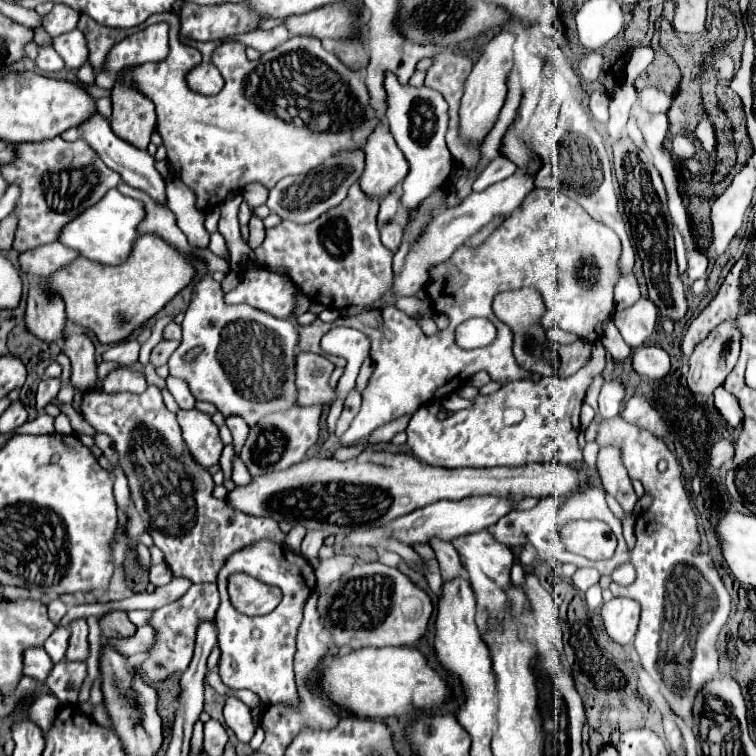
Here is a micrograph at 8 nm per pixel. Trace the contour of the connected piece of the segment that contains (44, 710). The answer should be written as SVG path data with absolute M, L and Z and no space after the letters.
M51 693L39 695L35 699L35 707L31 707L31 717L37 721L37 725L41 725L41 729L45 733L49 733L59 709L61 709L61 703L59 703L59 699L55 699L55 695L51 695Z

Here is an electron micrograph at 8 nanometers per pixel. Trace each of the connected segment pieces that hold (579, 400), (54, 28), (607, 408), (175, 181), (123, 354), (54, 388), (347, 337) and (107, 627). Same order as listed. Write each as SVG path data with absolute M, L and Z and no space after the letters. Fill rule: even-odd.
M601 341L591 345L591 359L571 377L543 377L539 381L511 381L499 391L491 393L489 397L475 397L475 405L471 409L455 411L447 419L439 421L436 417L436 403L432 401L422 405L413 415L407 425L407 445L411 447L413 455L429 465L439 465L447 469L455 467L521 467L527 463L549 463L561 461L571 467L583 465L583 449L577 441L579 437L579 411L585 399L589 385L593 383L595 375L601 375L605 369L605 347ZM525 415L523 421L515 425L507 425L507 419L515 419Z
M55 5L53 11L43 17L41 25L51 37L57 37L61 33L73 31L77 27L77 23L79 23L77 11L73 11L71 7L65 7L65 5Z
M607 379L599 393L599 411L605 419L613 419L621 413L625 401L625 385L621 379Z
M175 175L167 179L167 202L187 239L197 247L207 247L209 233L203 227L205 211L195 205L195 193Z
M125 341L115 347L111 347L107 353L103 353L103 361L115 361L121 365L133 365L139 361L139 343L137 341Z
M45 379L39 383L39 389L37 389L37 395L35 395L35 407L39 413L45 411L45 407L57 397L61 385L59 385L59 379Z
M333 327L322 338L321 348L325 353L341 355L341 357L347 359L345 373L339 379L339 385L337 385L337 389L339 389L337 399L339 401L327 413L327 431L333 433L335 423L337 423L337 419L341 415L341 409L343 409L343 401L345 401L347 393L355 387L355 379L357 379L357 373L361 369L361 363L369 355L369 339L361 331L355 331L351 327Z
M111 611L111 613L101 615L99 625L101 625L101 633L105 639L127 637L135 633L135 625L127 619L125 611Z

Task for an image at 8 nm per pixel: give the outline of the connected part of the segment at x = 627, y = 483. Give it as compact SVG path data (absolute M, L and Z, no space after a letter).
M611 445L601 447L597 467L601 471L605 491L615 495L625 511L631 511L635 507L635 503L637 503L637 495L633 491L631 477L627 475L627 469L623 467L619 449L611 447Z

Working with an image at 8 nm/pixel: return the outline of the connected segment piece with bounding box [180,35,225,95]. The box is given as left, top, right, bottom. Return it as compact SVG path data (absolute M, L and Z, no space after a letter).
M180 35L180 41L185 45L189 44L189 46L197 48L203 54L202 63L199 63L197 67L193 67L185 77L189 89L197 91L197 93L203 93L203 95L219 93L223 89L225 81L223 81L219 69L210 60L213 49L217 45L221 45L221 41L196 42L191 39L188 40L182 35Z

